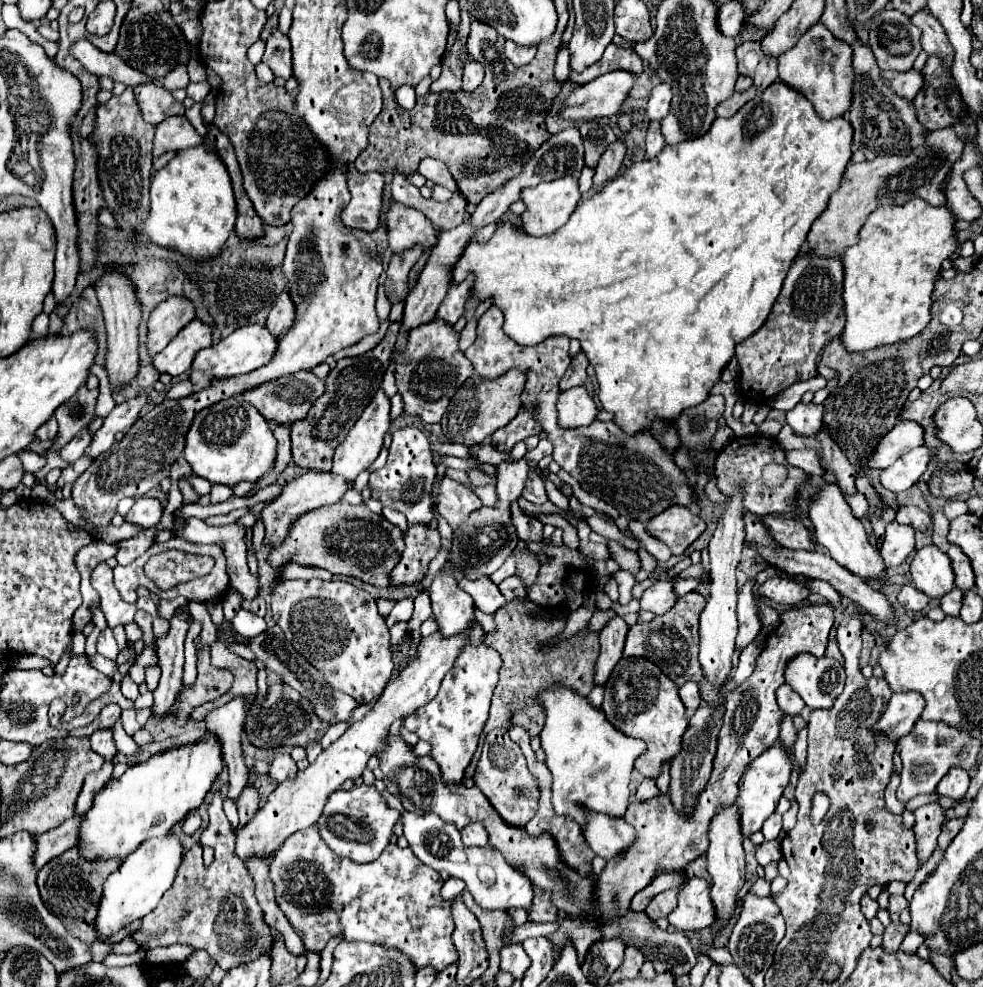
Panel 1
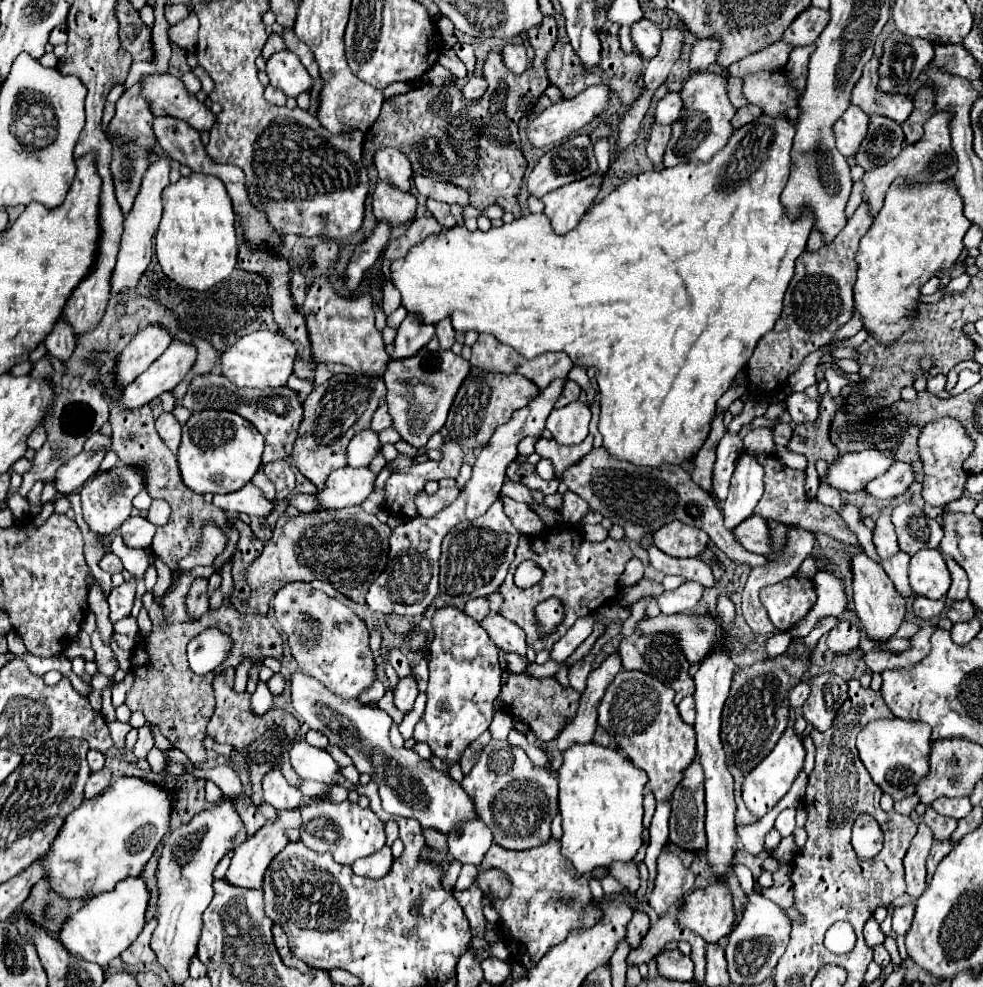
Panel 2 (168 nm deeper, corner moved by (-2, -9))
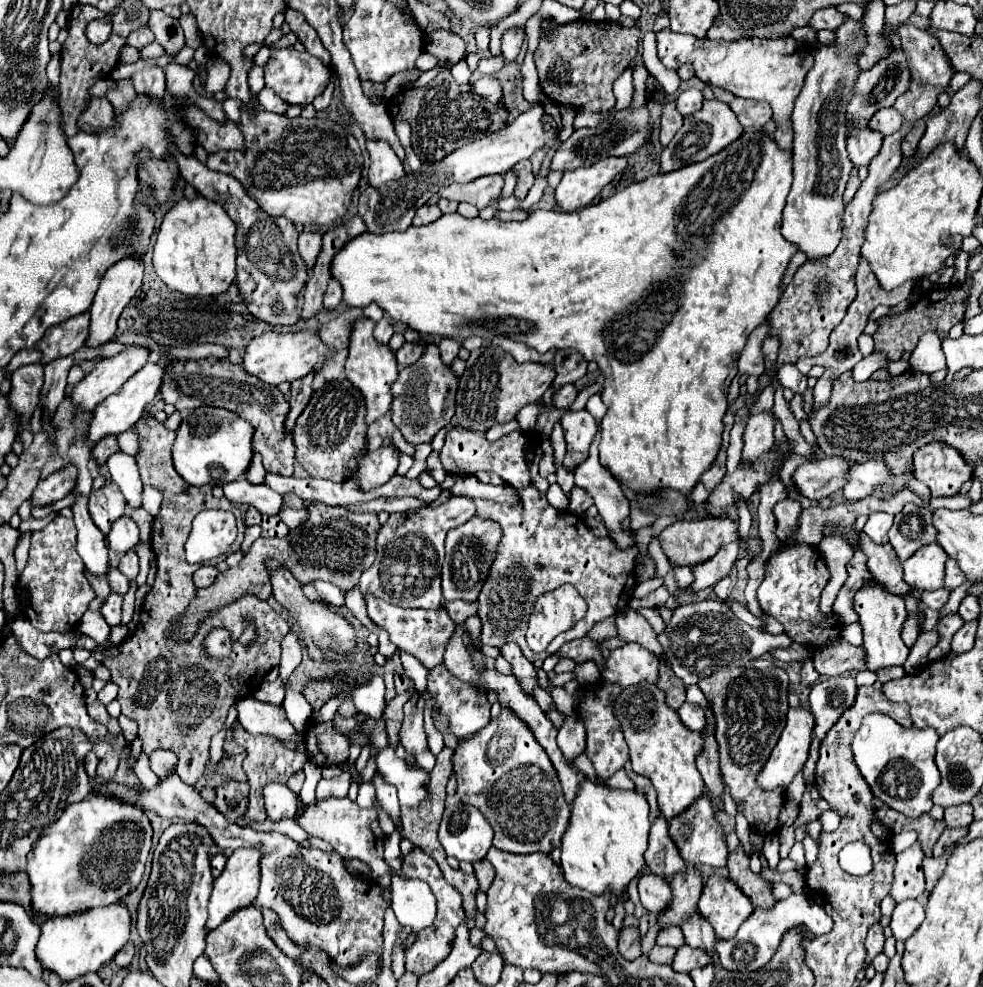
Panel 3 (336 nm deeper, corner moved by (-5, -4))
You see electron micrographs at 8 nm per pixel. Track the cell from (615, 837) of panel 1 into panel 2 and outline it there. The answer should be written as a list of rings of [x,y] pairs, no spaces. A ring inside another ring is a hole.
[[[628,860],[626,864],[612,864],[610,874],[630,892],[636,892],[640,888],[640,874],[638,874],[638,864],[636,860]]]

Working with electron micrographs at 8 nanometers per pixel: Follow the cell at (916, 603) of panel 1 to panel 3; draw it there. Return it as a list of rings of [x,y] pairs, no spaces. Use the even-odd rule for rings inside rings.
[[[945,587],[935,589],[935,591],[925,591],[925,593],[921,593],[921,601],[923,601],[923,605],[927,605],[927,607],[939,611],[939,609],[947,603],[949,593],[951,593],[951,591],[945,589]]]

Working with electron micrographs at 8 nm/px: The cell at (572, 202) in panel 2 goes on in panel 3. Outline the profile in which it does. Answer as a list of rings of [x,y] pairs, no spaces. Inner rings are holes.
[[[607,157],[593,167],[567,171],[555,189],[557,207],[567,213],[587,207],[601,193],[601,189],[609,185],[625,167],[625,157]]]

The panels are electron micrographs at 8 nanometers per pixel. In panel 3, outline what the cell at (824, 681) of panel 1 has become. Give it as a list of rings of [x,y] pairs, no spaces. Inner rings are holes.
[[[829,677],[811,687],[809,709],[815,715],[815,735],[823,739],[837,719],[855,703],[857,685],[853,677]]]

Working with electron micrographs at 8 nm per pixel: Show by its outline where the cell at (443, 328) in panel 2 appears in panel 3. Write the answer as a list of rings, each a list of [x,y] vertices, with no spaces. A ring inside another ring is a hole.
[[[441,339],[441,341],[439,341],[441,361],[443,361],[447,367],[451,367],[451,363],[453,363],[453,359],[457,357],[459,349],[461,349],[461,343],[457,343],[457,341],[453,341],[453,339]]]

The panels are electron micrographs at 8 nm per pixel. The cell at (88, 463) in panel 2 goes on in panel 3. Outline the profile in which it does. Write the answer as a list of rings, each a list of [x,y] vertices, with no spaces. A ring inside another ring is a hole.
[[[67,465],[63,471],[53,473],[53,475],[41,479],[39,485],[35,487],[33,495],[31,495],[31,505],[33,507],[53,505],[55,501],[59,501],[65,495],[69,495],[69,491],[75,485],[73,483],[75,479],[77,479],[77,469],[73,465]]]

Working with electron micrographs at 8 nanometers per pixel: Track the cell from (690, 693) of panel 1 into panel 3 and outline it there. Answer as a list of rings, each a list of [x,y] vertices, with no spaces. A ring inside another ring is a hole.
[[[683,703],[681,709],[677,709],[677,715],[681,719],[681,723],[691,729],[691,731],[703,731],[705,727],[705,713],[699,705],[691,705],[691,703]]]

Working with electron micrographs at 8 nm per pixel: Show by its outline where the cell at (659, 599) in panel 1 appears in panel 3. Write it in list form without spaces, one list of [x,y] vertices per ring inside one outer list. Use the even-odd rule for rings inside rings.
[[[729,543],[725,547],[721,547],[717,551],[717,555],[705,563],[699,563],[693,567],[693,573],[695,573],[695,583],[691,585],[695,591],[699,589],[707,589],[711,587],[713,583],[721,581],[723,577],[729,575],[735,559],[737,559],[737,543]]]

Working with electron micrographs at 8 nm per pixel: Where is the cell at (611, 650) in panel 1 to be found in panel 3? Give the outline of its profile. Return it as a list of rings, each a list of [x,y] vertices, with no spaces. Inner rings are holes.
[[[565,717],[563,725],[559,727],[557,745],[569,763],[585,751],[585,725],[579,717]]]

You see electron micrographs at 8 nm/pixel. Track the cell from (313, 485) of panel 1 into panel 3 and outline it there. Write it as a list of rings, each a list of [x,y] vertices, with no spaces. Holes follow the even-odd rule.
[[[381,445],[377,451],[367,453],[355,471],[355,479],[363,489],[385,485],[397,471],[399,451],[393,445]]]

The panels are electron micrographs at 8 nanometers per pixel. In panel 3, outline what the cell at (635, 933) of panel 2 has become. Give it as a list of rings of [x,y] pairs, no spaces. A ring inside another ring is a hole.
[[[629,927],[623,929],[619,935],[619,953],[627,959],[633,961],[641,955],[641,937],[639,937],[639,929]]]

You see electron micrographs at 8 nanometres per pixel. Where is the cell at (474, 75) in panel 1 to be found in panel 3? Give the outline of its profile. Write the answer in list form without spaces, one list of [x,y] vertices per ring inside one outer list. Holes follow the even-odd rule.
[[[479,77],[475,83],[473,83],[473,89],[477,95],[481,95],[483,99],[491,101],[491,103],[501,103],[503,101],[503,91],[501,91],[501,85],[495,77]]]

